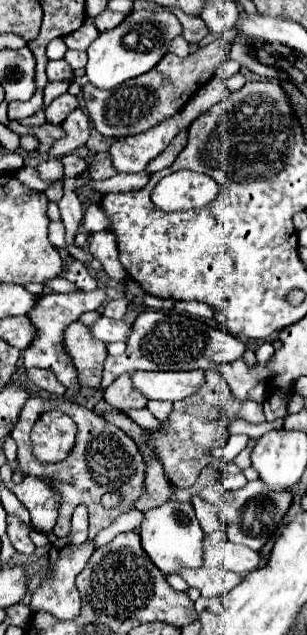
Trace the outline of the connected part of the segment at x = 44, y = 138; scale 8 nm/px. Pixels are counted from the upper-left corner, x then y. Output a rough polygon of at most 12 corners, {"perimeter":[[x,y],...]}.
{"perimeter":[[22,126],[20,136],[38,138],[36,154],[46,158],[50,144],[64,136],[60,126]]}

